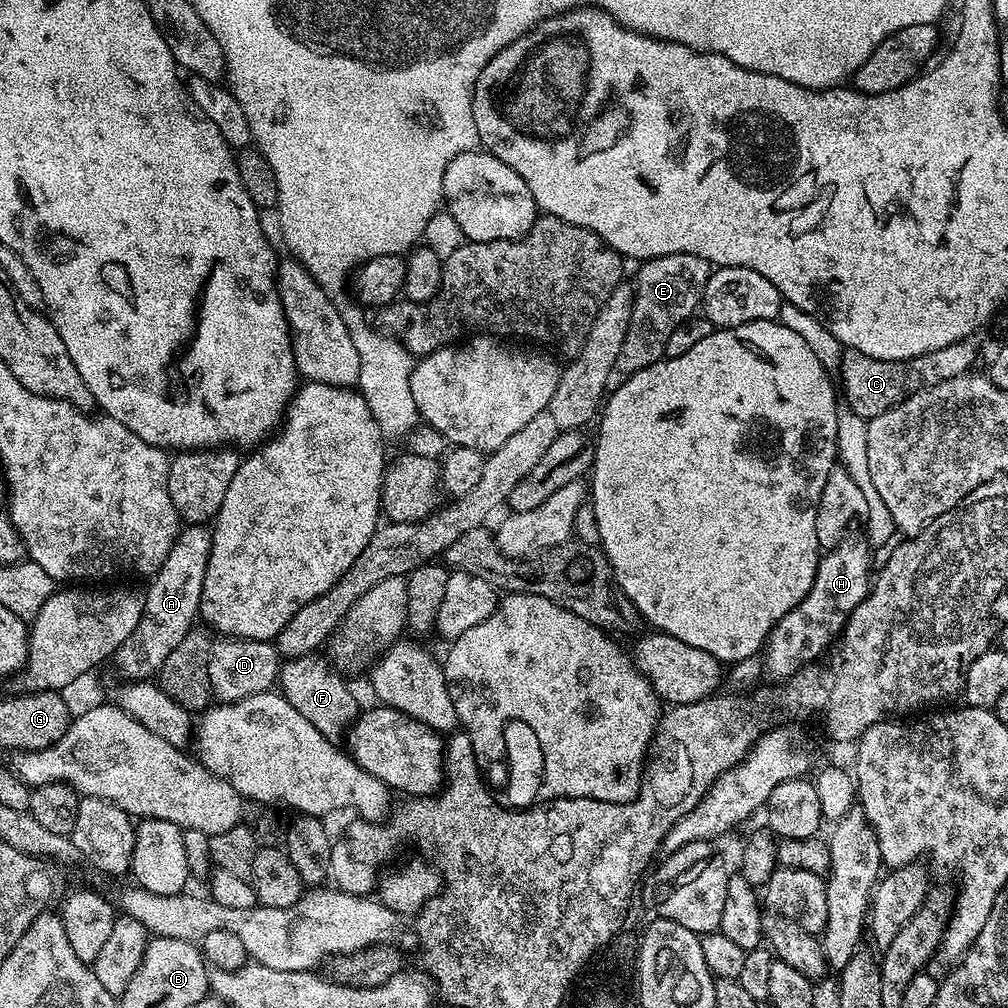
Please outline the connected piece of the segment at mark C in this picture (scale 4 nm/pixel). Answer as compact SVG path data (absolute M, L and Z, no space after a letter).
M969 338L946 346L942 350L927 352L909 360L879 360L861 352L849 351L840 361L838 384L842 389L842 400L856 416L872 420L878 414L900 404L907 396L913 396L919 388L938 386L950 378L958 378L973 367L972 362L980 352L979 339Z

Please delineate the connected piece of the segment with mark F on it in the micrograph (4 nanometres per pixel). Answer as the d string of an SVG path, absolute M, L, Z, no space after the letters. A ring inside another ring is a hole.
M320 654L285 659L278 673L278 688L290 706L294 706L294 710L314 726L314 730L321 732L327 740L336 742L352 727L352 721L359 718L362 705L348 689L344 676L332 670L333 665L328 660L324 661Z

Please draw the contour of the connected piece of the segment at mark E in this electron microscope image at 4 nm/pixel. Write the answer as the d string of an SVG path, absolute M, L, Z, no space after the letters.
M666 254L653 260L643 261L639 265L634 279L636 301L630 318L630 330L626 330L626 342L622 342L622 354L618 354L615 375L620 378L632 376L638 370L646 370L646 366L654 366L665 359L666 342L670 342L670 334L692 312L701 307L704 299L704 287L712 277L713 265L706 258L698 258L698 254Z

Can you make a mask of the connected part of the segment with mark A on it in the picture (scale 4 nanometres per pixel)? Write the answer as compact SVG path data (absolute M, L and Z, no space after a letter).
M189 525L177 536L170 554L151 577L150 586L144 592L143 616L138 626L116 651L114 663L125 675L125 679L133 681L155 677L166 657L191 631L199 613L201 594L204 592L211 545L211 531L203 525Z

